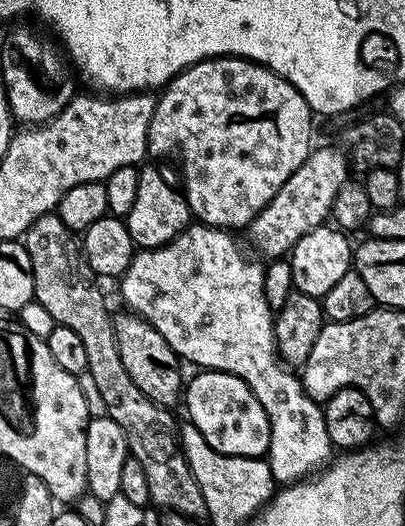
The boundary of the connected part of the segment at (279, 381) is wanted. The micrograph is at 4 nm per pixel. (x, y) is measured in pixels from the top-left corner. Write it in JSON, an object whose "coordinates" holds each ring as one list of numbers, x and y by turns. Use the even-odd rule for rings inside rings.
{"coordinates":[[189,225,172,242,152,250,141,249,134,255,130,268,119,279,120,294,128,305,125,307,137,318,145,318,185,363,233,374,252,389,270,420,270,448,266,455,270,472,277,483,291,484,315,475,333,457,334,447,330,436,326,436,321,403,306,393,303,381,292,375,295,373,280,361,276,352,272,331,274,312,266,304,264,291,265,267,251,262,232,238,235,237,223,228]]}

